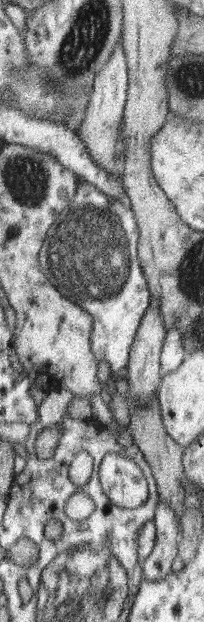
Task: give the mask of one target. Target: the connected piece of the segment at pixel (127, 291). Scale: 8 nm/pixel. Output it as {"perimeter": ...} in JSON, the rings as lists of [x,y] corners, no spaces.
{"perimeter":[[[82,180],[76,196],[49,229],[38,256],[54,288],[93,316],[92,354],[98,361],[106,360],[112,372],[129,364],[129,350],[152,300],[141,267],[139,240],[140,228],[128,205]]]}

